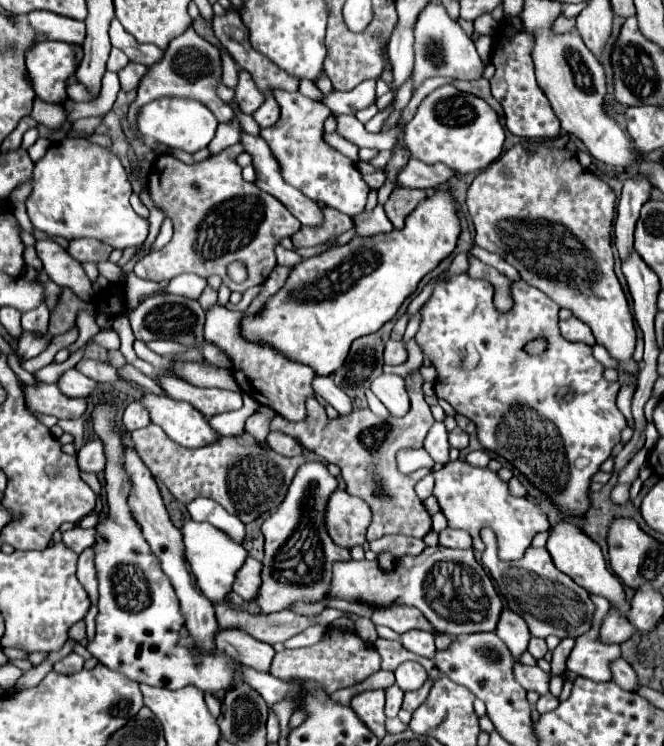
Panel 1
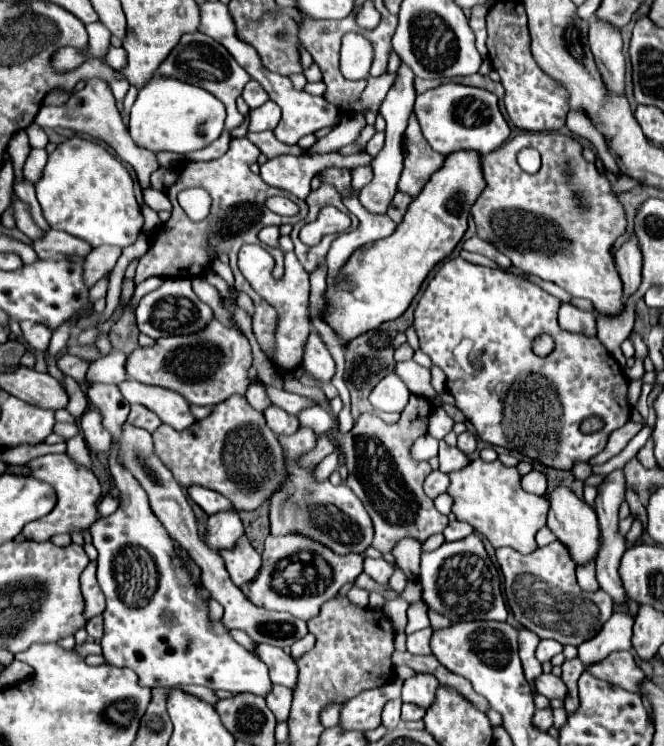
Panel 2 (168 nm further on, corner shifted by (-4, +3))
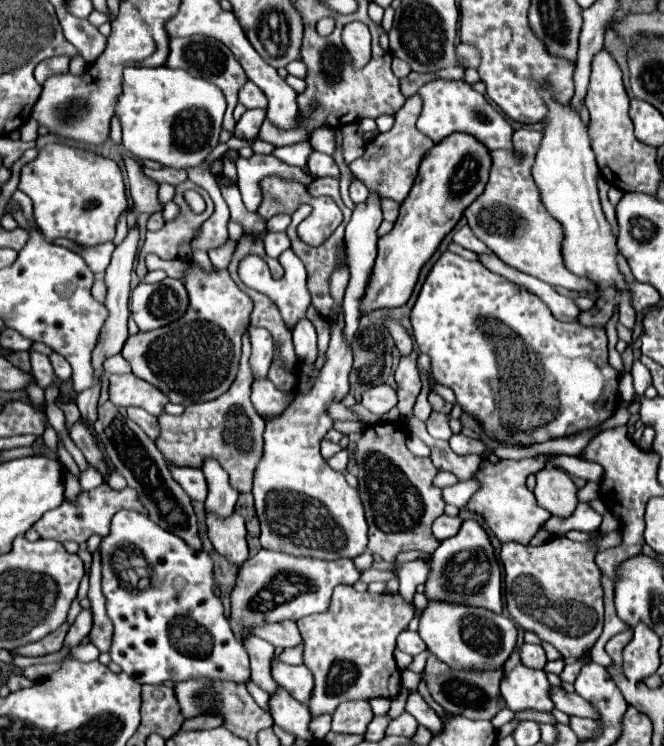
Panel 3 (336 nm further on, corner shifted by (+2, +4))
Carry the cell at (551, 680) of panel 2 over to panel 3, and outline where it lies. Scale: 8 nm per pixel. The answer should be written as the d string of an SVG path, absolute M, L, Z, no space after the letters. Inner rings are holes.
M552 688L552 702L556 704L558 710L562 710L562 712L566 712L570 716L600 720L600 714L592 708L592 704L588 704L576 692L574 694L568 694L564 688Z

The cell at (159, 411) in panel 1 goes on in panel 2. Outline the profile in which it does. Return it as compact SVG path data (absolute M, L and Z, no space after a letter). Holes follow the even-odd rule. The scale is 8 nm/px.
M126 379L118 387L128 403L140 403L140 405L148 407L150 411L154 411L160 417L162 423L166 423L178 431L190 429L196 423L196 417L190 411L190 403L180 393L174 393L172 389L144 385L144 383L138 383L132 379Z

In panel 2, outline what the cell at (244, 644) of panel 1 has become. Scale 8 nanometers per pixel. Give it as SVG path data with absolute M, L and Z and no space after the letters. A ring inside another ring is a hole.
M258 643L256 645L256 655L268 665L272 683L284 685L284 687L290 687L290 689L296 685L296 673L298 673L296 663L280 647Z

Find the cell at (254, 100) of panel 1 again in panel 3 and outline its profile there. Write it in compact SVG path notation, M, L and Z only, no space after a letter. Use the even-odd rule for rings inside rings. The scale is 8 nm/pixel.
M246 82L238 94L238 102L244 104L246 108L266 108L266 96L260 92L260 88L252 82Z

